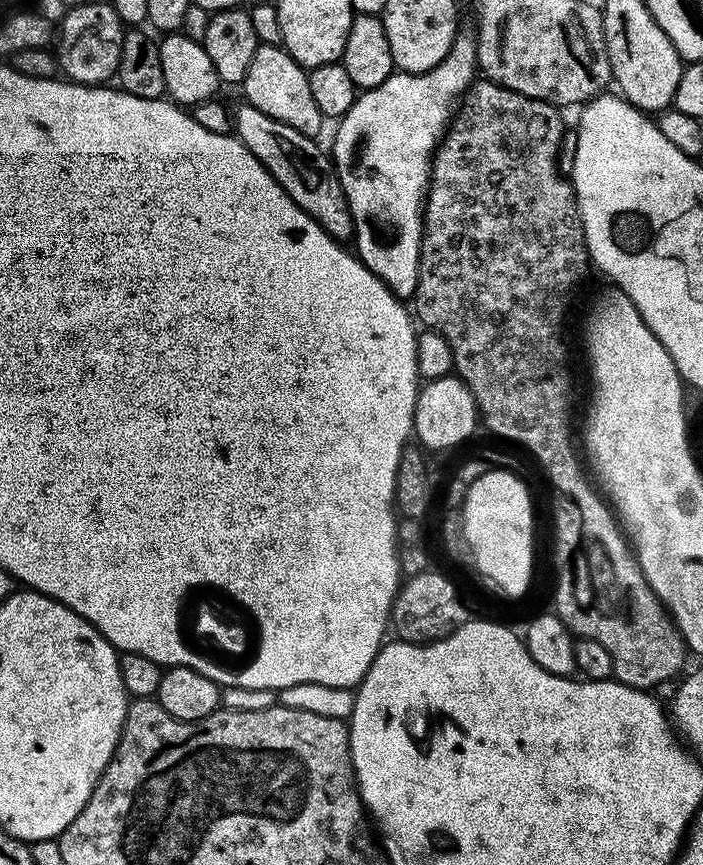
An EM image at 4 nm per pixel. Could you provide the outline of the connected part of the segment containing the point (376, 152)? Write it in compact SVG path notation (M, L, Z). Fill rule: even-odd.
M457 35L452 48L446 54L446 58L438 66L434 66L429 72L402 72L393 71L392 75L382 82L382 86L361 91L356 100L350 106L345 116L339 117L336 128L336 137L332 140L330 147L330 159L336 166L336 173L340 179L342 190L346 194L346 202L350 206L352 215L352 227L354 229L355 255L368 269L376 275L395 296L401 298L415 297L418 286L418 274L420 273L420 243L424 237L424 202L428 194L428 185L432 179L432 158L440 143L444 139L444 133L448 131L448 125L454 119L454 109L461 103L462 97L472 87L478 76L478 65L476 63L476 42L471 35Z

